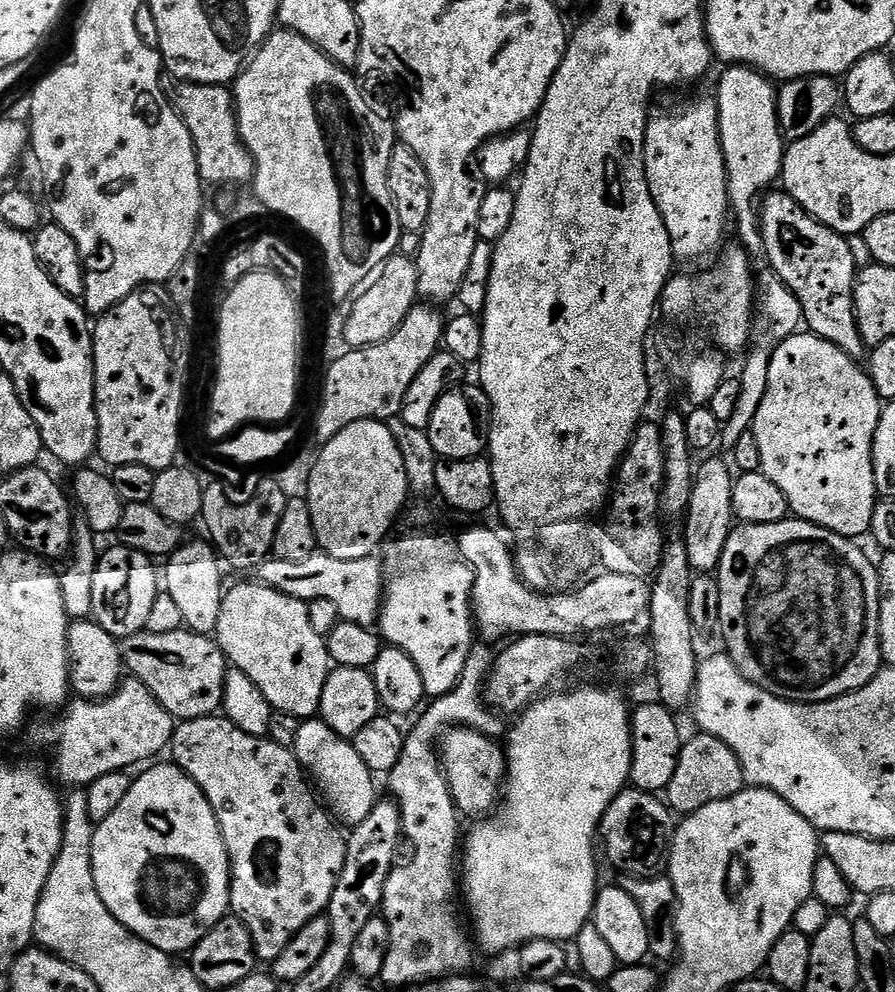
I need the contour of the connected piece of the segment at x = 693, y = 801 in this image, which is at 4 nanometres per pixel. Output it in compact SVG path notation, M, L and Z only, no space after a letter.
M695 735L681 743L678 770L674 770L674 778L670 778L666 789L666 803L676 814L697 812L702 810L702 806L710 806L710 802L722 802L746 787L744 771L734 750L713 736Z

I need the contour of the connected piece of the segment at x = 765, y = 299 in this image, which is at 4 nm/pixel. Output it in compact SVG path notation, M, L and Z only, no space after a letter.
M767 266L761 268L761 272L759 269L755 273L756 302L754 305L754 319L752 321L752 339L750 347L743 357L743 359L745 358L744 369L738 373L741 385L746 386L746 408L748 404L748 412L741 411L739 415L731 416L723 425L719 443L721 445L725 444L725 449L728 450L733 448L743 432L749 431L753 414L758 410L758 406L766 392L766 382L770 372L770 358L774 354L774 350L783 340L796 335L802 324L800 303L794 298L792 291L781 282L778 274L774 274L772 268Z

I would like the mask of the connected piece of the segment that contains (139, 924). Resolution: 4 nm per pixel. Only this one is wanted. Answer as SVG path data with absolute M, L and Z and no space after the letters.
M174 762L167 763L153 763L151 766L148 766L153 766L153 768L145 767L143 769L145 772L140 777L137 775L133 779L126 798L122 798L122 803L118 805L118 810L114 810L114 814L110 814L110 818L106 818L101 824L95 825L92 834L92 873L94 874L94 886L98 890L102 902L107 906L110 914L119 924L126 926L132 935L137 936L139 940L144 940L158 950L169 954L180 954L176 952L185 951L184 953L187 953L189 950L195 948L197 942L219 920L225 919L229 915L228 887L232 885L232 873L228 866L228 851L224 845L224 839L216 821L216 815L208 799L204 797L204 791L178 765Z

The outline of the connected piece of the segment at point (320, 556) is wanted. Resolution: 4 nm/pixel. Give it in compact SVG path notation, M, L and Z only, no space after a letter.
M315 551L310 558L302 558L302 562L286 562L269 558L255 569L257 581L290 598L302 601L325 600L338 610L341 621L345 624L357 624L363 628L372 628L380 619L380 605L384 598L386 568L380 565L379 555L366 558L339 560L327 556L325 552Z

